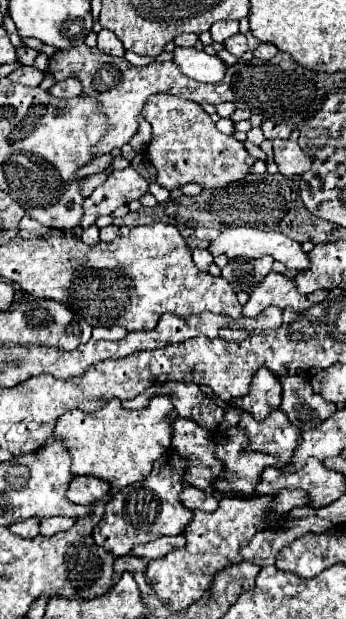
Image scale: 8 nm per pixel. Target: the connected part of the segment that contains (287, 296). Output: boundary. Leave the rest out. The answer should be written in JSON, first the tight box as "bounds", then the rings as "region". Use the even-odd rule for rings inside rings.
{"bounds":[244,271,328,317],"region":[[[270,271],[270,275],[264,277],[264,281],[250,293],[250,301],[244,305],[244,317],[256,317],[266,307],[290,307],[294,311],[304,311],[320,301],[324,301],[328,291],[316,291],[310,295],[298,293],[298,287],[294,279]]]}

